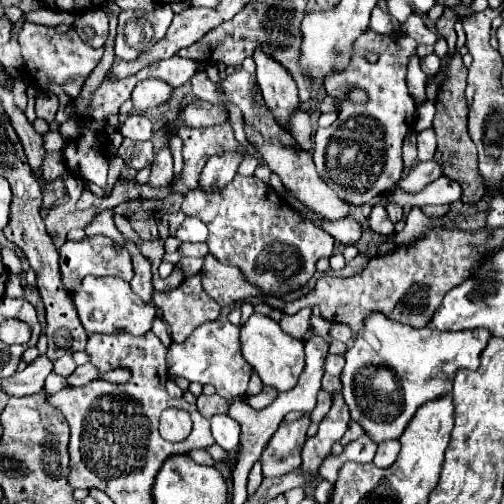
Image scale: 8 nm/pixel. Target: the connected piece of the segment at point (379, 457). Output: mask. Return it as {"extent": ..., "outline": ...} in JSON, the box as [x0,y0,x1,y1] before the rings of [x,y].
{"extent":[374,440,400,468],"outline":[[[386,440],[384,444],[378,444],[374,464],[380,468],[386,468],[386,466],[394,464],[398,454],[400,454],[400,442],[398,440]]]}

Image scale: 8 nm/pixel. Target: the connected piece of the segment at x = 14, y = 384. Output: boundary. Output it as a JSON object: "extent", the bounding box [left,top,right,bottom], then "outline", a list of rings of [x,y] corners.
{"extent":[4,356,54,396],"outline":[[[38,356],[26,366],[24,372],[16,372],[12,378],[4,380],[4,390],[10,396],[36,394],[44,388],[44,380],[52,372],[52,366],[54,364],[48,360],[48,356]]]}

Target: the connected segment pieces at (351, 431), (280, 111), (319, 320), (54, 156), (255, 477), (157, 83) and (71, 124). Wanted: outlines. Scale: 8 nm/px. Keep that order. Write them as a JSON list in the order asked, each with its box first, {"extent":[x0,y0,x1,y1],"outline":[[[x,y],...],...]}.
[{"extent":[340,420,364,444],"outline":[[[350,420],[348,430],[346,430],[346,434],[340,438],[340,442],[342,442],[342,444],[348,444],[348,442],[352,442],[352,440],[360,438],[362,434],[364,434],[364,428],[360,428],[360,424],[356,424],[354,420]]]},{"extent":[252,48,300,128],"outline":[[[256,48],[252,58],[256,62],[256,82],[262,90],[266,104],[272,108],[276,122],[288,128],[290,112],[296,110],[300,102],[292,74],[282,64],[272,60],[272,56],[268,56],[262,48]]]},{"extent":[312,314,332,340],"outline":[[[320,314],[312,316],[312,334],[314,334],[314,336],[324,336],[324,340],[330,340],[330,336],[328,336],[330,324],[332,324],[332,322],[328,322],[328,320],[322,318]]]},{"extent":[42,152,66,180],"outline":[[[48,152],[44,164],[42,164],[42,170],[44,170],[44,176],[46,180],[54,180],[54,178],[60,178],[64,172],[66,172],[66,166],[64,166],[64,156],[62,152]]]},{"extent":[248,460,262,494],"outline":[[[258,460],[254,466],[252,466],[252,472],[250,472],[250,478],[248,478],[248,494],[252,494],[262,482],[262,462]]]},{"extent":[130,78,172,112],"outline":[[[150,78],[150,80],[142,80],[140,84],[136,84],[130,100],[136,112],[146,112],[148,108],[164,104],[170,98],[170,94],[172,94],[172,86],[168,86],[164,80]]]},{"extent":[60,117,79,140],"outline":[[[70,117],[66,122],[61,124],[60,133],[65,140],[70,138],[78,138],[79,134],[77,121],[74,118]]]}]

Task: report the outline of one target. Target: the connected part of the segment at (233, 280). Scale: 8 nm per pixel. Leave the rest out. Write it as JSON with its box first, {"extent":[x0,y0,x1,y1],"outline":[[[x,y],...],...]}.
{"extent":[202,254,256,306],"outline":[[[212,254],[204,256],[202,288],[220,306],[230,306],[238,300],[256,296],[256,288],[252,284],[248,284],[236,268],[220,264],[216,260],[216,256],[212,256]]]}

